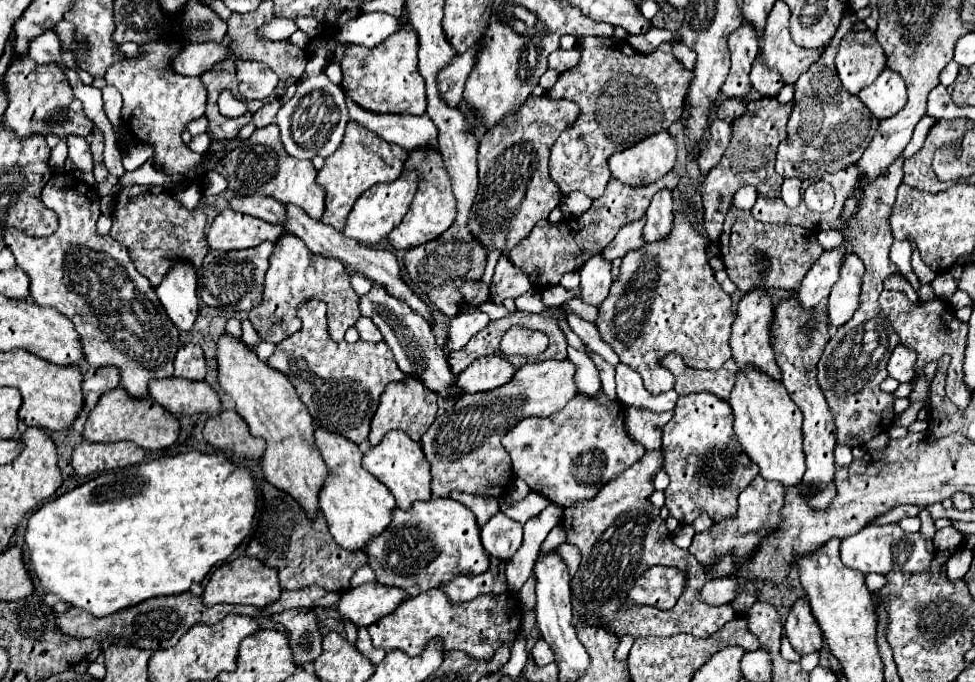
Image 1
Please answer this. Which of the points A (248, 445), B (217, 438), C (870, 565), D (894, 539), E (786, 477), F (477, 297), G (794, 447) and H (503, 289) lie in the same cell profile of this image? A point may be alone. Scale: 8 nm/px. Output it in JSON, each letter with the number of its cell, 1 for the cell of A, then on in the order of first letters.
{"A":1,"B":1,"C":2,"D":2,"E":3,"F":4,"G":3,"H":5}

